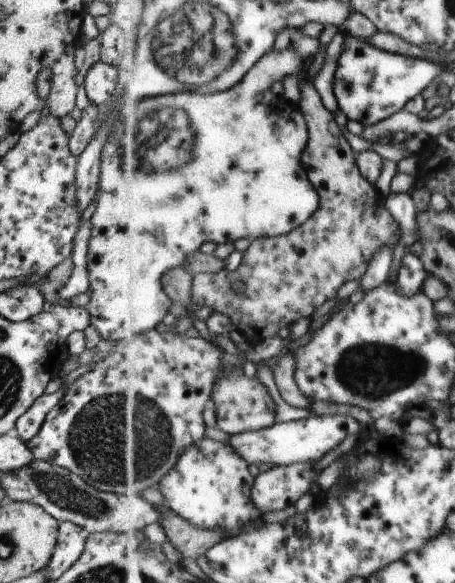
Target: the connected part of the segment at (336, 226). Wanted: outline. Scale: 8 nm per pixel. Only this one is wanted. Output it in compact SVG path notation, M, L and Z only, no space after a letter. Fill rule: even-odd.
M313 83L301 84L303 100L301 108L309 122L309 148L305 149L303 161L308 171L309 180L312 180L316 191L320 193L320 207L313 216L299 228L286 235L278 237L261 237L252 241L243 253L239 266L230 271L208 270L194 274L192 282L192 303L197 306L209 306L214 312L227 316L237 327L238 332L252 344L281 336L281 328L289 328L290 324L308 318L315 314L327 300L335 299L339 288L344 282L357 280L360 282L368 271L373 257L385 247L393 247L400 241L402 232L400 224L387 208L386 198L379 194L379 190L363 178L356 163L356 152L351 148L349 140L343 136L339 124L335 122L334 114L325 108L319 92L313 89ZM235 281L243 281L246 291L237 294L232 290Z

